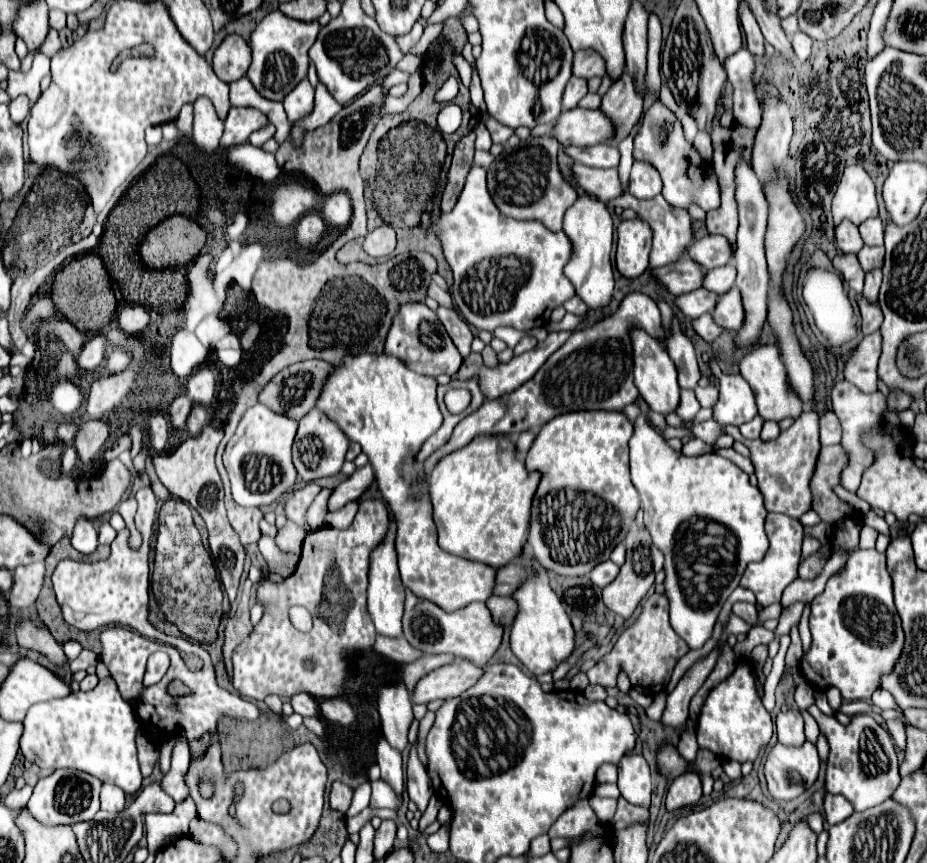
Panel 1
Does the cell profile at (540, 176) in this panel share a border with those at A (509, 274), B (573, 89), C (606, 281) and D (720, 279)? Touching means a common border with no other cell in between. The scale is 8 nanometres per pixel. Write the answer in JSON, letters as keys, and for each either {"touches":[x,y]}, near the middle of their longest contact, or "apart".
{"A":{"touches":[514,217]},"B":"apart","C":{"touches":[567,210]},"D":"apart"}

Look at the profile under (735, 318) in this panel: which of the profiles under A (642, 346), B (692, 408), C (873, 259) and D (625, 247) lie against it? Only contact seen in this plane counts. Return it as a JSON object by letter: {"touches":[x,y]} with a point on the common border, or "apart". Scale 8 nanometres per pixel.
{"A":"apart","B":"apart","C":"apart","D":"apart"}

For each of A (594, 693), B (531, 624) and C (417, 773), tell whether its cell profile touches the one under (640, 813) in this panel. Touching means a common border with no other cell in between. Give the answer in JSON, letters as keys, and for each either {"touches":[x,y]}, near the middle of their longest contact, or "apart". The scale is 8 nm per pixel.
{"A":"apart","B":"apart","C":"apart"}

